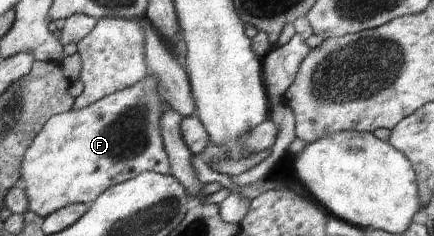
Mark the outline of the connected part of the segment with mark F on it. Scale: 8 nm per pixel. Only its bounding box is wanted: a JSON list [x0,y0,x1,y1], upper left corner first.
[19,75,170,218]

